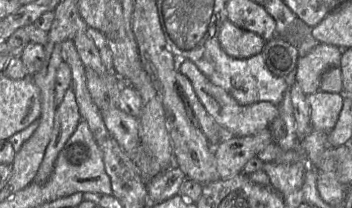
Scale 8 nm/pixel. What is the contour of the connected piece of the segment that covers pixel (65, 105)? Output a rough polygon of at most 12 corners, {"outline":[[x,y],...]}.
{"outline":[[71,86],[56,107],[51,137],[35,183],[49,180],[76,130],[79,107]]}

